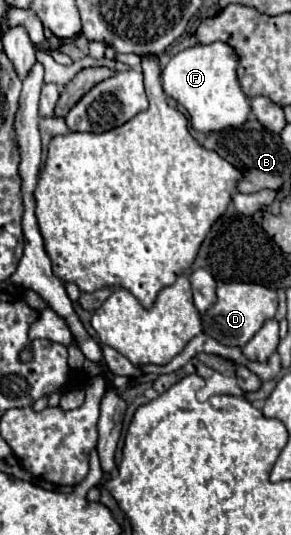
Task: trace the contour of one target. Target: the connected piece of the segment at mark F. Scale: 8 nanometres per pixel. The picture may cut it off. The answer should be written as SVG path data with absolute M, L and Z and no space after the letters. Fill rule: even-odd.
M221 41L209 45L197 43L195 47L183 49L169 59L169 63L161 73L163 91L187 109L191 117L191 127L195 131L209 133L225 127L239 127L247 121L251 107L249 99L243 95L237 83L235 67L237 57L233 55L233 49L227 43Z

